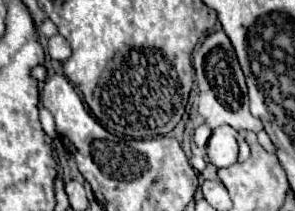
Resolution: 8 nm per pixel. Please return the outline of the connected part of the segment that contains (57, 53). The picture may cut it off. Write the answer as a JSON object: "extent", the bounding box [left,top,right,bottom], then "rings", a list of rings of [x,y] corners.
{"extent":[49,34,71,62],"rings":[[[55,34],[49,38],[49,56],[53,60],[59,60],[59,62],[63,62],[71,56],[71,46],[61,34]]]}

